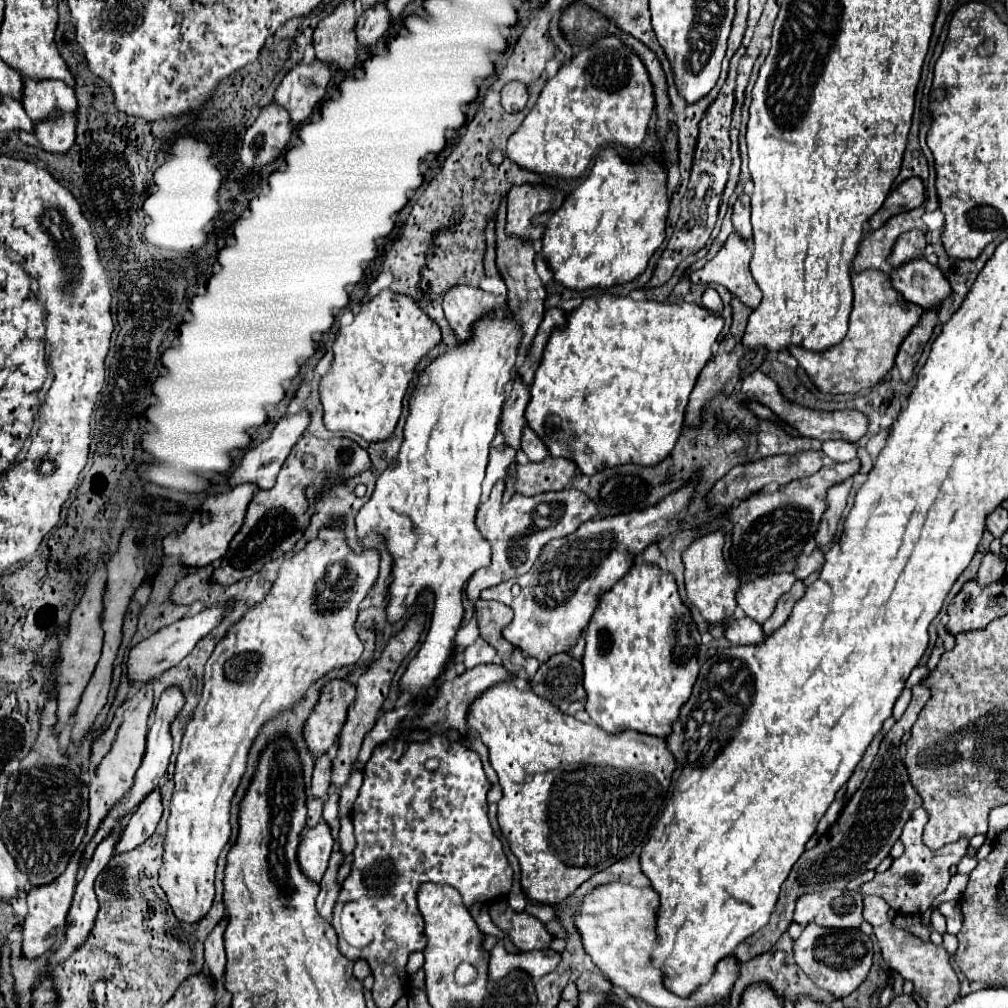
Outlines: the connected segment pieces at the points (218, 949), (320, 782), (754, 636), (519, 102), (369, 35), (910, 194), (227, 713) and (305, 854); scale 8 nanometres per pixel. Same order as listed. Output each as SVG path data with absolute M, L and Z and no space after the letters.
M220 922L212 934L206 938L206 962L204 962L204 968L206 968L206 974L214 980L214 984L220 982L222 974L224 974L224 966L226 966L226 954L224 954L224 928L226 928L226 922Z
M328 752L316 758L316 768L314 768L314 774L312 774L312 794L316 798L326 796L326 790L330 786L330 772L332 772L330 764L332 764L332 758L330 758Z
M748 616L726 618L724 636L732 644L760 644L764 640L764 632L762 632L760 624L750 620Z
M514 80L502 88L502 106L506 112L520 112L528 102L528 90L522 82Z
M376 4L370 10L364 10L356 24L358 42L364 46L374 44L390 26L390 12L386 12L386 4Z
M908 178L894 192L888 194L882 208L868 220L870 230L878 230L890 216L896 216L904 210L914 210L924 204L924 184L920 178Z
M324 528L304 550L284 560L268 596L248 610L230 632L226 632L208 658L202 698L186 728L182 750L176 760L174 792L168 830L164 836L164 862L160 868L160 888L166 892L168 904L180 922L200 922L212 908L216 860L230 838L230 802L246 770L248 750L258 730L278 712L292 708L318 678L334 668L356 664L362 656L364 646L356 636L354 624L360 612L360 602L378 578L378 562L378 550L356 554L348 548L342 530Z
M324 820L302 834L302 842L298 848L298 862L302 872L310 880L314 882L322 880L324 870L328 868L328 858L332 854L332 844L334 838L330 834L330 826Z

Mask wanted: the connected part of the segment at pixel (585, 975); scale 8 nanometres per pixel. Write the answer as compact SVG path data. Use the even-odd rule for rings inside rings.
M582 972L576 980L578 990L586 992L586 990L596 990L596 992L608 992L612 988L610 980L604 978L600 972Z

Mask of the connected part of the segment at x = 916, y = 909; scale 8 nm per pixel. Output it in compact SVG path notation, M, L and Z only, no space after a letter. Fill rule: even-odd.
M918 808L910 814L910 820L904 826L904 832L900 836L900 840L906 846L906 852L896 858L890 866L890 870L886 870L884 874L876 874L870 882L862 884L860 892L862 894L876 894L880 898L884 898L888 902L888 906L896 912L896 914L922 914L930 908L932 900L942 894L950 882L950 866L956 866L964 856L966 850L970 846L968 838L962 838L958 842L952 842L940 850L930 850L924 842L922 842L922 830L928 822L928 812L924 808Z

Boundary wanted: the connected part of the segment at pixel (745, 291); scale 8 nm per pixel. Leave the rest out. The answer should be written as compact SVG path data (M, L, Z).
M732 232L720 252L702 270L694 270L690 280L694 284L716 282L728 288L732 296L738 296L746 306L754 310L762 300L762 292L750 276L750 258L752 248L748 242L738 232Z

